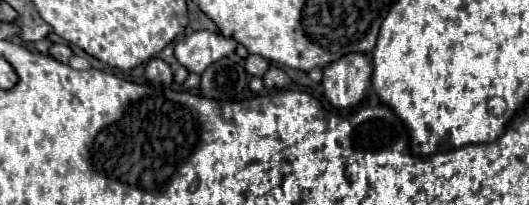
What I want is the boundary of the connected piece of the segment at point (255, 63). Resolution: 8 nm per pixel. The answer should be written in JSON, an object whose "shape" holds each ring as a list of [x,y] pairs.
{"shape":[[[249,54],[247,60],[245,60],[245,70],[253,76],[263,76],[269,68],[269,62],[263,58],[263,56],[257,56],[257,54]]]}

